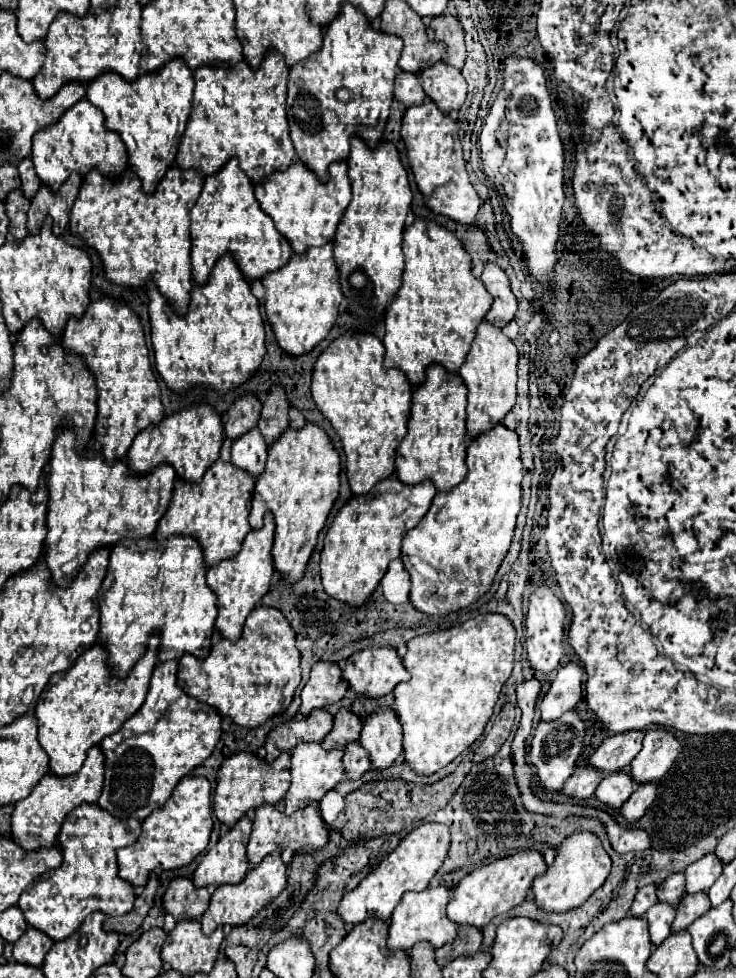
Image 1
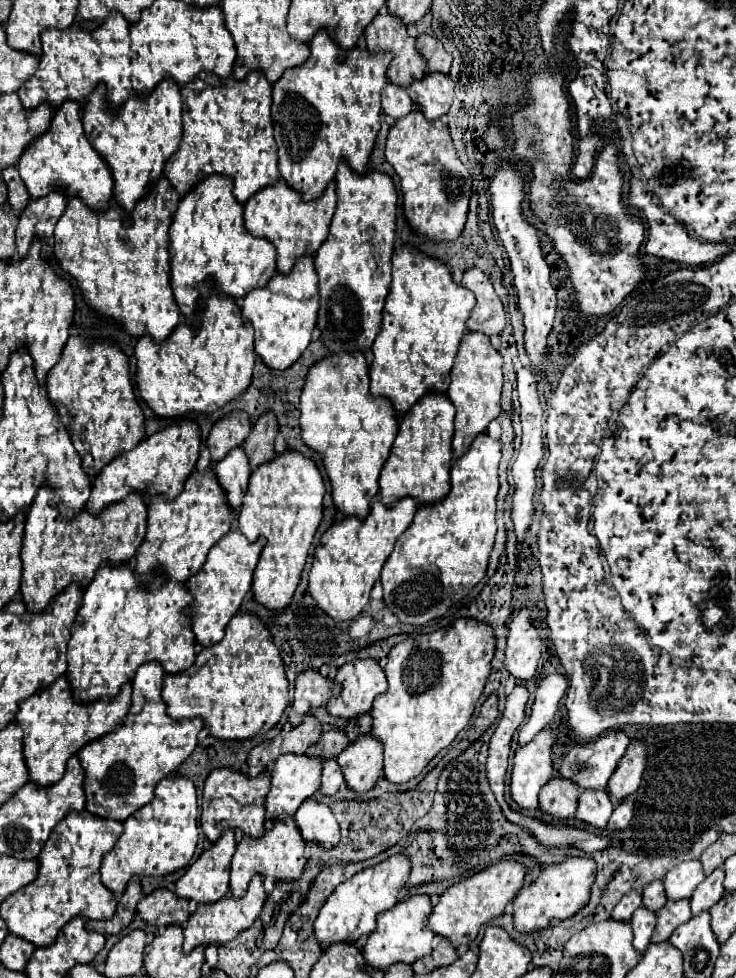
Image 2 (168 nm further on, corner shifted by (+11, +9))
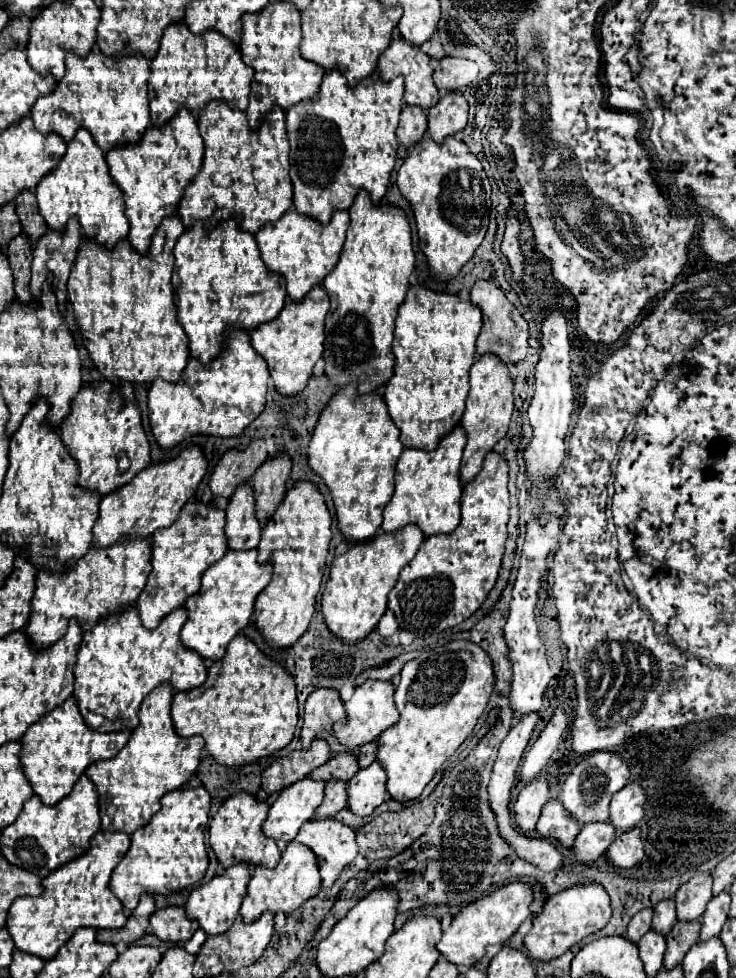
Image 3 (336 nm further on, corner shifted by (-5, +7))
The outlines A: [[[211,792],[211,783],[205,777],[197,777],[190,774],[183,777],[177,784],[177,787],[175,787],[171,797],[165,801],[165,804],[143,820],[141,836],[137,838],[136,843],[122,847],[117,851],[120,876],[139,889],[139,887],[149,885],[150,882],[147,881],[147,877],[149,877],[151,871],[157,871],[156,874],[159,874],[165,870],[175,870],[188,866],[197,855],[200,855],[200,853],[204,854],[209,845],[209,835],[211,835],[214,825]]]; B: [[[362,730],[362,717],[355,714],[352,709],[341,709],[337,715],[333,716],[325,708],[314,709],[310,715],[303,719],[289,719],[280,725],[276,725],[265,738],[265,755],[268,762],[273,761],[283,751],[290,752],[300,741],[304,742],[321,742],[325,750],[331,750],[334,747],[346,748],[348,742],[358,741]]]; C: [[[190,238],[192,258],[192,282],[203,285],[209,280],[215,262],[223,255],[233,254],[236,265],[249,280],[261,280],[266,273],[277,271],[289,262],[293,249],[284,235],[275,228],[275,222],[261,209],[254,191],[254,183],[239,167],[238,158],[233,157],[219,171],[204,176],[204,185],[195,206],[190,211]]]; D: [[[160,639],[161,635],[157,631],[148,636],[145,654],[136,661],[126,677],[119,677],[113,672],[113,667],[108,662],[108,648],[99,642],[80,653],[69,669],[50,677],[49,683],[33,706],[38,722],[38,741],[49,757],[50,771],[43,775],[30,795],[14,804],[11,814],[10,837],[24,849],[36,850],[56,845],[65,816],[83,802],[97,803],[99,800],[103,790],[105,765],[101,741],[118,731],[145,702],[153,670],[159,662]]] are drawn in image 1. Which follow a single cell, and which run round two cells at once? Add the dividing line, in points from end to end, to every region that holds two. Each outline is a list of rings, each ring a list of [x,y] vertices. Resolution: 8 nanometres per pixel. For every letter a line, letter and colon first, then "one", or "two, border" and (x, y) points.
A: one
B: two, border (334, 716), (332, 726), (321, 742)
C: one
D: two, border (99, 744), (94, 744), (86, 751), (82, 765), (74, 773), (59, 775), (50, 771)

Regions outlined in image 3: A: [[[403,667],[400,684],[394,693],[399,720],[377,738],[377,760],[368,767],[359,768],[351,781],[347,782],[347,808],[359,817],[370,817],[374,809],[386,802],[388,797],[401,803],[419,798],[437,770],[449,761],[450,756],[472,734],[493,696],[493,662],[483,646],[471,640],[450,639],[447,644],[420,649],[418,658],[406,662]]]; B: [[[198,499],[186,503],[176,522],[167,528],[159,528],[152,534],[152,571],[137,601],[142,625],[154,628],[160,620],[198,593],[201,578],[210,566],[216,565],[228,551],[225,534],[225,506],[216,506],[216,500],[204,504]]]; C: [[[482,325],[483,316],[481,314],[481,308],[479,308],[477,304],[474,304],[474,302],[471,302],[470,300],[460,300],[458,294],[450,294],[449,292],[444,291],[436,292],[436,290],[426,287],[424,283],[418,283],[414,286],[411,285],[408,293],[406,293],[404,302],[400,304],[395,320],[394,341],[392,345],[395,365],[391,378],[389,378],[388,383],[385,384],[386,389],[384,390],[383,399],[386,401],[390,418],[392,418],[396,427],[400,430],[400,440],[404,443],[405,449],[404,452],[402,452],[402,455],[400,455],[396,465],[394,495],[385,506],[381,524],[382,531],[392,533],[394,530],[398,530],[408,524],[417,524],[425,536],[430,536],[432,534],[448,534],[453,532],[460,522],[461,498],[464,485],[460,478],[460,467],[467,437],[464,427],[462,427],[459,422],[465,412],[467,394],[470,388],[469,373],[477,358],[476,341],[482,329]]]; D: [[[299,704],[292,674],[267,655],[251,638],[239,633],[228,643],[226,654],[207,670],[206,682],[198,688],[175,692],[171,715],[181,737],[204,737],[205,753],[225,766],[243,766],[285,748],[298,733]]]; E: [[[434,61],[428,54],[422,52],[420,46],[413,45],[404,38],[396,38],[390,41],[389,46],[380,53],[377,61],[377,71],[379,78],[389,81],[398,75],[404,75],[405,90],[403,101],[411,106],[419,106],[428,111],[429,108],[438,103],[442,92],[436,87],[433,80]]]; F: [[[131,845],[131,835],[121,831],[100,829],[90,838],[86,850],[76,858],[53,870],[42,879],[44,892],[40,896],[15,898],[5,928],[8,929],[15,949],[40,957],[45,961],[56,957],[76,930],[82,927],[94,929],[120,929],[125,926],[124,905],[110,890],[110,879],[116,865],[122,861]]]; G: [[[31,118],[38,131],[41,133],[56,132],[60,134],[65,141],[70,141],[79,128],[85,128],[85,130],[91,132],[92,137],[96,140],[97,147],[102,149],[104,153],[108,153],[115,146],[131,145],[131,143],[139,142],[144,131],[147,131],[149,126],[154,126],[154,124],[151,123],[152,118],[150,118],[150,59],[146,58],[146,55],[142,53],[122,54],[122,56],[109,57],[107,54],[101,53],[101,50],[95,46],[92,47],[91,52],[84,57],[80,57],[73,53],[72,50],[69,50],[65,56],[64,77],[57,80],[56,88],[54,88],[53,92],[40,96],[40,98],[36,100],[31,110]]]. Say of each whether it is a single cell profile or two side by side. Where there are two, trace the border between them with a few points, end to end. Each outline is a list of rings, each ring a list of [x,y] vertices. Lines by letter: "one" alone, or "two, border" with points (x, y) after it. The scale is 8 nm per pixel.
A: two, border (378, 760), (386, 775), (388, 796)
B: one
C: two, border (458, 424), (431, 449), (423, 449), (421, 447), (405, 448)
D: one
E: one
F: one
G: one

